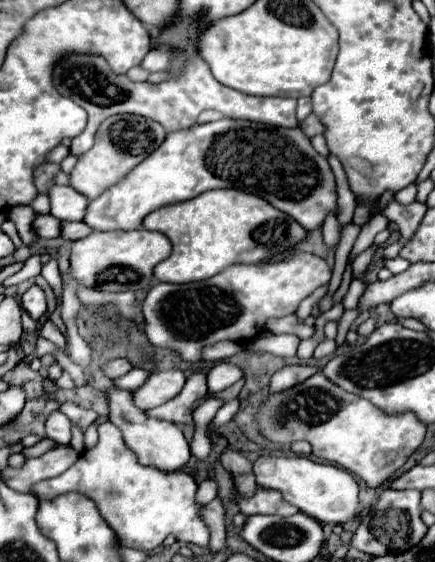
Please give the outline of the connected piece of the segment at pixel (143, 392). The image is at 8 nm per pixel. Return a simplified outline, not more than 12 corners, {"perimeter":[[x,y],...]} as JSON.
{"perimeter":[[179,368],[151,372],[133,402],[141,410],[161,406],[181,392]]}

